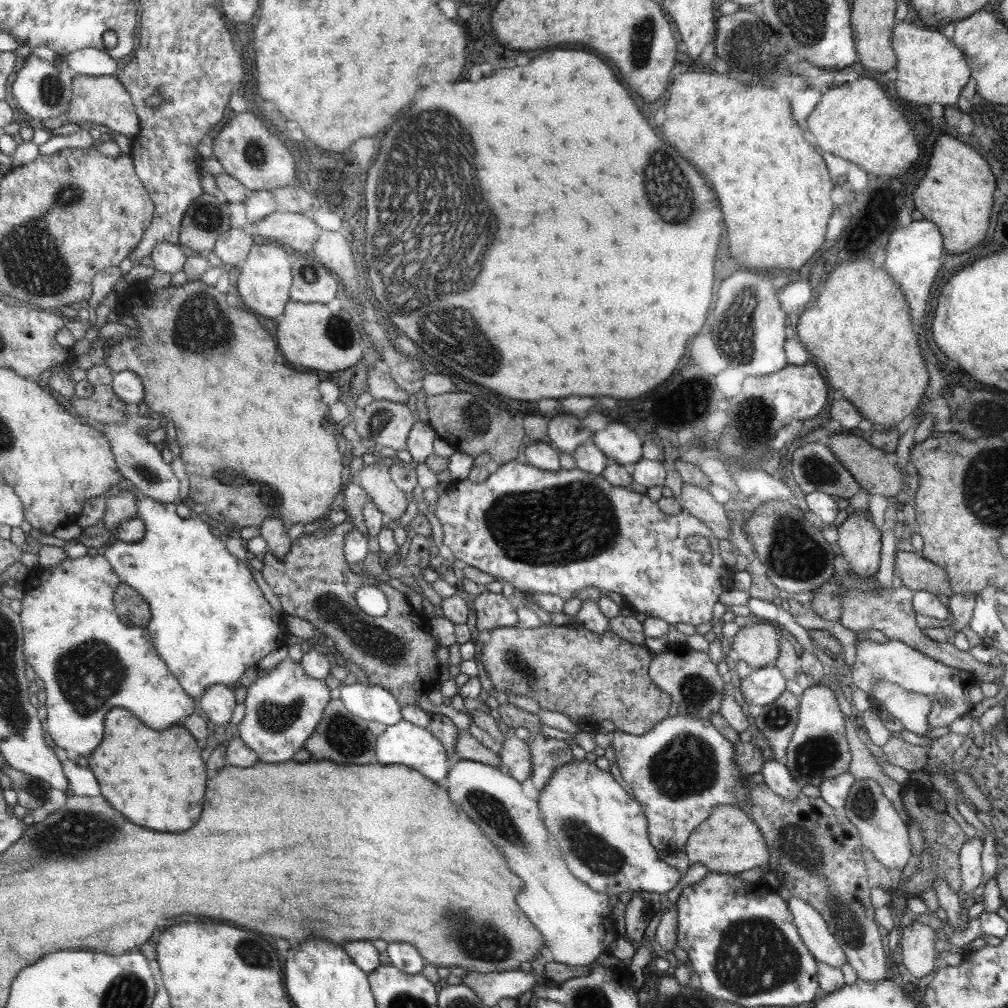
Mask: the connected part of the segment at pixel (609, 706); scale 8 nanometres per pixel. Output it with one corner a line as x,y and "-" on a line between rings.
567,625
500,627
490,631
490,642
482,648
482,664
496,690
516,696
530,696
538,702
541,710
562,713
574,723
582,718
594,722
608,720
617,730
632,733
634,736
646,734
656,724
667,719
673,703
671,696
651,679
651,660
652,656
650,652
646,656
644,646
624,642
610,628
602,634
596,634
590,629
576,630

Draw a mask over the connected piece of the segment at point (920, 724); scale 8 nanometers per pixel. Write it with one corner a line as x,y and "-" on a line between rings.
876,680
870,699
879,702
892,716
900,720
905,730
919,736
931,730
930,715
934,700
930,696
904,690
886,680

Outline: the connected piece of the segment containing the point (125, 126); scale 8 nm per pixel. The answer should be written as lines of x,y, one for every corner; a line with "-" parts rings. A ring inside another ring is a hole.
77,74
74,80
75,98
70,113
64,120
97,123
109,127
113,132
125,135
130,140
136,139
142,131
135,101
128,92
127,85
118,76
82,76

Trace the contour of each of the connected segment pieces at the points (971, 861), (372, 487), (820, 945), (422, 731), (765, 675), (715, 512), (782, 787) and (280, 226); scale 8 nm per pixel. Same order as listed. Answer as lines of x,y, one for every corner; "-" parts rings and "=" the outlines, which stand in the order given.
979,837
968,838
960,849
960,878
962,892
972,893
982,882
982,844
=
379,460
373,465
362,467
356,476
360,480
359,485
367,492
368,499
376,508
396,520
406,510
406,494
390,478
390,473
390,468
=
786,895
787,903
794,914
795,924
799,927
799,935
810,949
816,960
841,968
847,962
845,952
832,936
831,929
816,908
806,904
796,896
=
402,720
386,729
386,732
378,737
378,763
383,765
404,765
414,768
438,784
444,783
444,778
448,776
448,760
446,760
447,748
442,741
428,728
420,728
410,722
=
764,666
755,669
749,676
740,680
741,694
748,704
766,707
786,690
786,679
780,669
=
683,482
678,498
683,510
699,517
704,524
712,528
712,534
720,538
730,537
730,520
724,504
718,503
708,489
=
769,760
764,763
762,770
765,784
772,790
778,793
784,799
794,800
800,795
799,785
796,784
795,778
791,774
791,770
783,760
=
274,211
264,217
262,221
256,222
257,237
264,237
290,244
290,248
306,252
312,250
314,242
323,233
320,226
314,222
310,213
292,213

